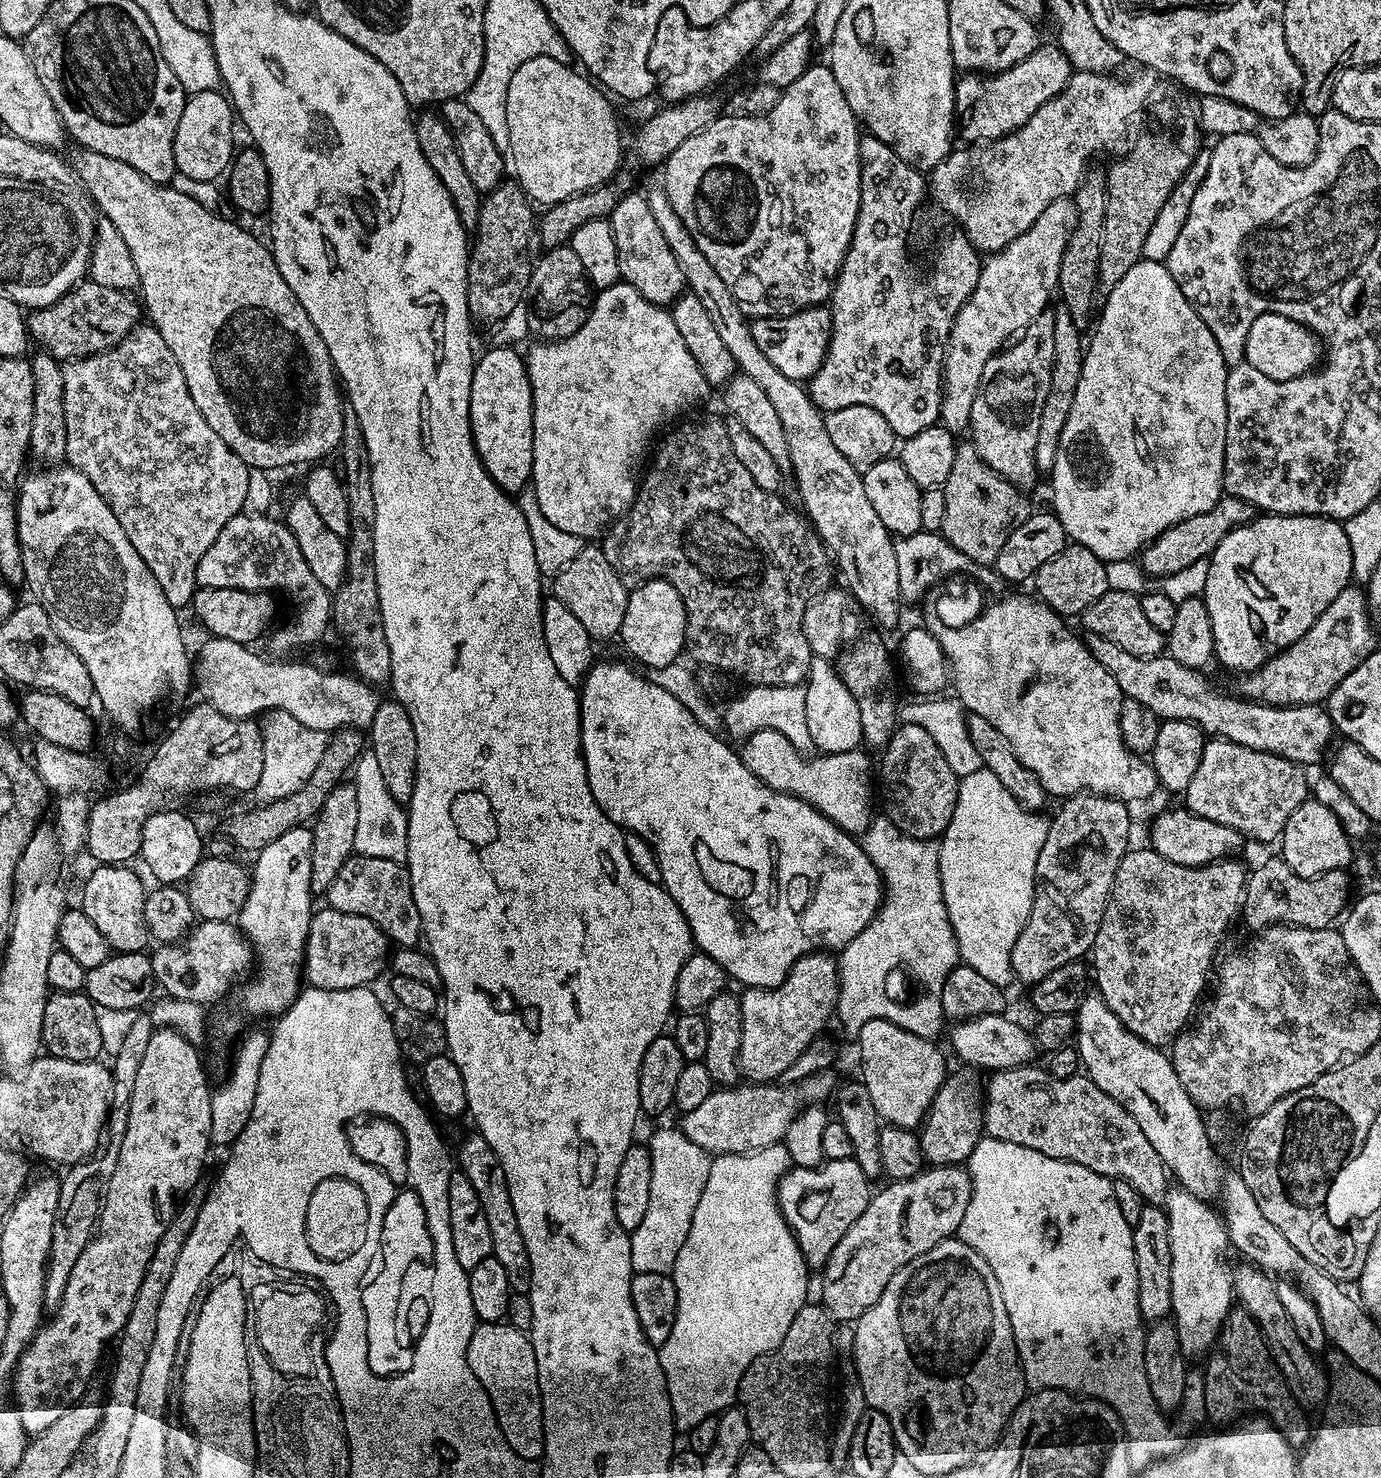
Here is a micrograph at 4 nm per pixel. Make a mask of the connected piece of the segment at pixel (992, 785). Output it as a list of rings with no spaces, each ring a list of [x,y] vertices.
[[[984,767],[974,774],[959,777],[959,782],[954,814],[944,835],[938,840],[942,898],[946,902],[948,921],[958,942],[960,960],[978,970],[978,974],[982,974],[982,978],[987,978],[989,982],[1008,986],[1014,980],[1014,942],[1018,942],[1018,934],[1022,934],[1032,909],[1032,899],[1036,893],[1036,863],[1042,842],[1046,842],[1049,821],[1043,820],[1039,811],[1021,806],[1014,794],[1010,794],[1010,790],[1006,790],[1006,786],[1002,786],[1002,782],[998,782],[998,778],[994,778],[994,774]]]

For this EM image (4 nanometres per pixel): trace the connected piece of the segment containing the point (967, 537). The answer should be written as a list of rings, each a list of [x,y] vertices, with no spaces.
[[[971,442],[961,443],[957,447],[954,466],[950,469],[950,478],[946,478],[943,490],[946,494],[946,514],[942,517],[940,527],[942,535],[948,539],[950,546],[954,546],[954,550],[966,554],[966,558],[970,558],[973,565],[995,565],[998,550],[1002,550],[1006,538],[1010,538],[1014,529],[1030,515],[1028,500],[1024,497],[1027,495],[1010,482],[1006,482],[1006,478],[1002,478],[997,472],[990,470],[990,466],[986,466],[986,462],[982,462],[978,450]]]

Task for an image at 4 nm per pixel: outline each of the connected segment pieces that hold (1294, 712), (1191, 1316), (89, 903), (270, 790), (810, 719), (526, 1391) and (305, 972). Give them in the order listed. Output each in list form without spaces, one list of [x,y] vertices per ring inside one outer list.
[[[1094,635],[1087,637],[1086,645],[1094,658],[1114,674],[1114,682],[1118,682],[1125,697],[1142,702],[1142,706],[1161,721],[1185,720],[1197,724],[1209,737],[1238,742],[1238,746],[1281,756],[1301,766],[1318,763],[1324,751],[1325,756],[1329,751],[1328,743],[1334,737],[1334,729],[1324,704],[1292,704],[1288,708],[1279,708],[1273,704],[1260,704],[1257,700],[1245,700],[1236,694],[1227,696],[1204,677],[1203,671],[1182,666],[1182,662],[1173,656],[1126,654],[1122,646],[1114,646],[1114,642],[1106,642],[1106,638]]]
[[[1169,1191],[1166,1211],[1170,1234],[1170,1316],[1176,1325],[1180,1351],[1188,1358],[1203,1357],[1216,1343],[1216,1335],[1234,1306],[1232,1272],[1224,1262],[1224,1251],[1230,1248],[1228,1231],[1223,1215],[1209,1201],[1190,1192]]]
[[[105,864],[96,866],[84,884],[84,897],[78,901],[79,907],[94,922],[94,927],[106,938],[113,953],[144,952],[150,944],[146,918],[144,917],[144,898],[146,887],[131,872],[131,867]]]
[[[273,711],[267,719],[262,724],[262,774],[254,789],[254,796],[260,804],[278,802],[278,798],[297,792],[308,781],[310,774],[314,774],[330,739],[329,733],[310,730],[284,711]]]
[[[812,656],[811,668],[808,671],[806,688],[806,726],[809,727],[813,747],[821,753],[844,753],[857,749],[863,743],[862,718],[858,702],[846,684],[842,682],[840,673],[832,668],[828,678],[820,676],[820,668],[830,664],[824,656]]]
[[[507,1322],[477,1323],[468,1347],[468,1365],[496,1411],[496,1424],[502,1430],[510,1450],[514,1450],[521,1460],[539,1461],[544,1454],[544,1407],[540,1401],[538,1362],[534,1358],[534,1346],[529,1333],[520,1332]]]
[[[327,906],[313,911],[308,945],[304,948],[302,976],[311,987],[322,990],[350,990],[371,985],[390,960],[388,935],[370,918],[346,914]]]

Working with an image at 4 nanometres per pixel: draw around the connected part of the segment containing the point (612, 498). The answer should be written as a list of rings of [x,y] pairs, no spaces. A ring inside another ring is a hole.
[[[623,282],[603,289],[593,299],[592,313],[574,334],[561,340],[536,342],[536,345],[526,352],[526,363],[532,387],[532,413],[534,414],[534,426],[532,427],[534,462],[532,463],[530,486],[536,492],[538,506],[542,506],[542,514],[546,514],[546,519],[554,522],[554,526],[558,526],[558,530],[566,530],[566,534],[574,534],[581,538],[603,537],[604,533],[627,512],[629,506],[634,502],[638,477],[642,472],[640,463],[644,460],[644,444],[651,442],[656,428],[662,427],[663,424],[671,425],[673,422],[679,421],[681,419],[679,416],[683,412],[688,412],[695,404],[702,403],[710,391],[709,382],[702,374],[698,362],[694,362],[694,354],[690,354],[690,350],[686,350],[686,342],[682,342],[682,334],[678,334],[678,326],[674,326],[671,311],[667,307],[652,304],[646,298],[642,298],[642,294],[638,294],[638,290],[634,290],[634,286]]]

